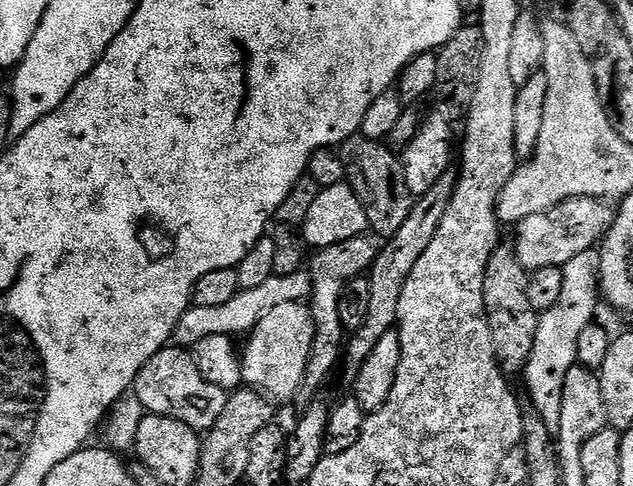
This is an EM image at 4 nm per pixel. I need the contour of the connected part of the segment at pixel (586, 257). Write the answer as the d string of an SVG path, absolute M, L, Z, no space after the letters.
M597 249L583 251L561 268L562 291L559 300L550 310L537 317L535 340L527 360L522 379L530 398L531 409L544 422L549 435L554 438L559 429L562 408L562 389L566 374L575 367L577 342L586 326L595 321L596 300L599 301L598 269L600 255Z

